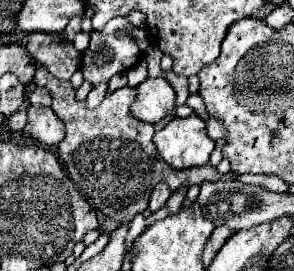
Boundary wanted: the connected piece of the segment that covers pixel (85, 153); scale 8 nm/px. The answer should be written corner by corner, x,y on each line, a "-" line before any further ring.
44,67
36,69
34,75
34,83
38,87
46,87
52,95
52,109
54,113
64,121
66,125
66,137
64,141
58,145
58,153
60,153
60,161
64,163
70,179
76,183
78,191
82,191
82,195
86,195
86,199
90,199
92,207
96,211
100,211
104,217
110,217
118,223
122,223
122,219
132,221
132,217
136,213
142,213
148,207
148,199
150,193
154,189
154,185
158,185
160,181
168,183
168,187
174,191
178,187
182,187
182,183
186,185
202,185
202,181
220,181
220,179
234,179
234,173
222,175
218,173
214,167
204,165
204,167
194,167
194,169
186,169
186,171
174,171
158,153
156,147
152,143
154,137
154,125
140,121
138,117
134,117
130,113
130,103
136,101
136,91
130,87
122,87
114,93
108,93
106,99
102,101
102,105
94,111
86,109
84,103
76,101
74,97
74,87
70,81
62,81
62,79
54,79
54,75
50,75

